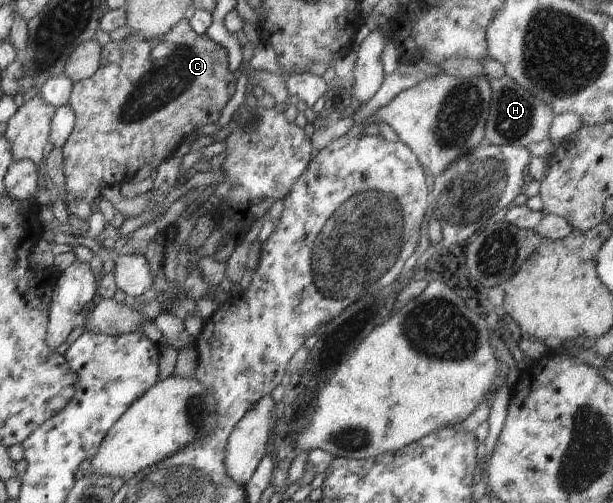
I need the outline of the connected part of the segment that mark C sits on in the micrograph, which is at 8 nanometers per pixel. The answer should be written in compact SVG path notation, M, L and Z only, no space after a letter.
M184 17L180 22L177 22L164 36L145 39L138 33L130 35L119 41L110 41L101 47L101 59L98 70L87 79L76 81L73 84L72 94L70 95L68 105L75 114L75 125L68 136L68 140L61 148L63 150L63 173L65 174L65 190L68 194L66 207L69 212L74 213L78 218L86 220L90 218L95 211L93 201L100 198L101 189L106 187L117 186L120 187L125 183L130 182L133 176L136 175L142 166L147 164L154 164L158 166L164 158L170 153L173 153L179 144L184 140L194 135L199 128L206 126L206 124L216 123L221 115L222 109L226 103L232 98L236 92L237 75L233 74L228 69L228 53L222 45L216 43L208 35L199 35L192 30L189 20Z

